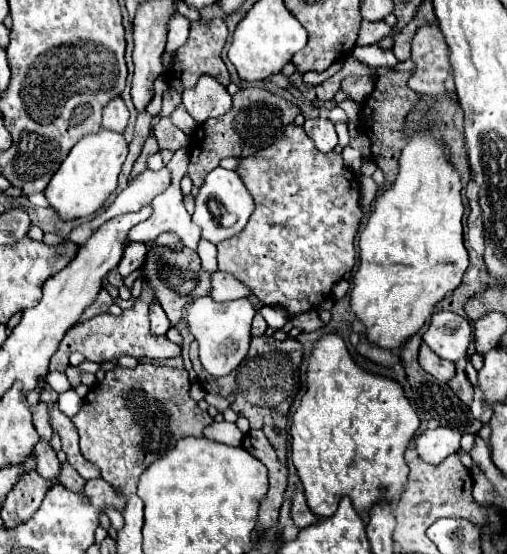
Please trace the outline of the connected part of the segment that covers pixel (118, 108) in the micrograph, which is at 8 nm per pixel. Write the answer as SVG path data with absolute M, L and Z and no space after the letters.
M116 97L114 101L110 101L102 113L102 127L108 131L116 131L116 133L124 133L126 125L128 125L128 109L124 105L124 101L120 97Z

